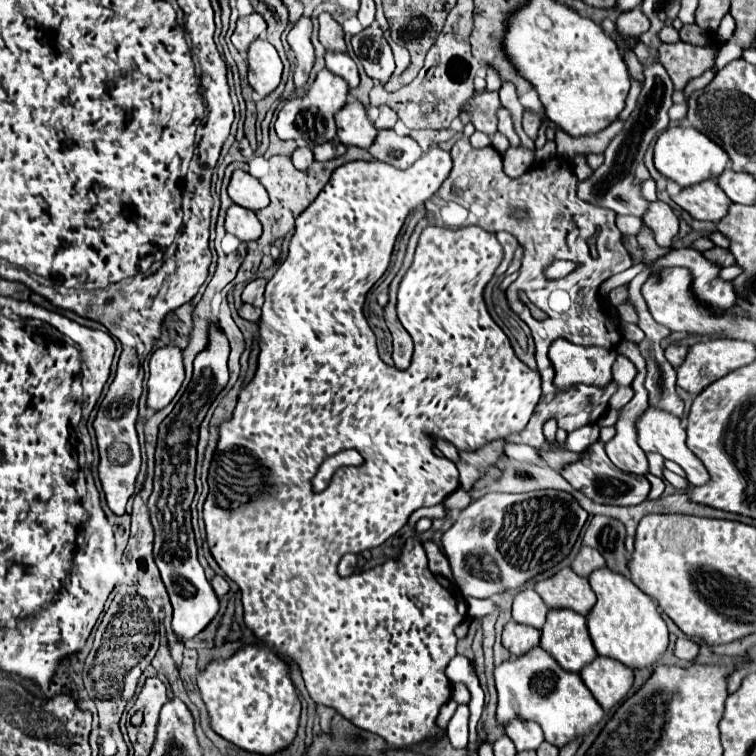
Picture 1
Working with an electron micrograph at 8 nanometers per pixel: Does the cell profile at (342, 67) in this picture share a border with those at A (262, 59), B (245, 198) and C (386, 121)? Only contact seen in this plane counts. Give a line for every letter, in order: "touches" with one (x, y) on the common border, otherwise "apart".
A: apart
B: apart
C: apart

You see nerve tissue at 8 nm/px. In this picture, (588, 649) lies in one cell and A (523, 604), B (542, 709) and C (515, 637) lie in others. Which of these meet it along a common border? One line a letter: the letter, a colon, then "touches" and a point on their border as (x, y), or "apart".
A: touches (545, 619)
B: touches (556, 660)
C: touches (540, 636)

